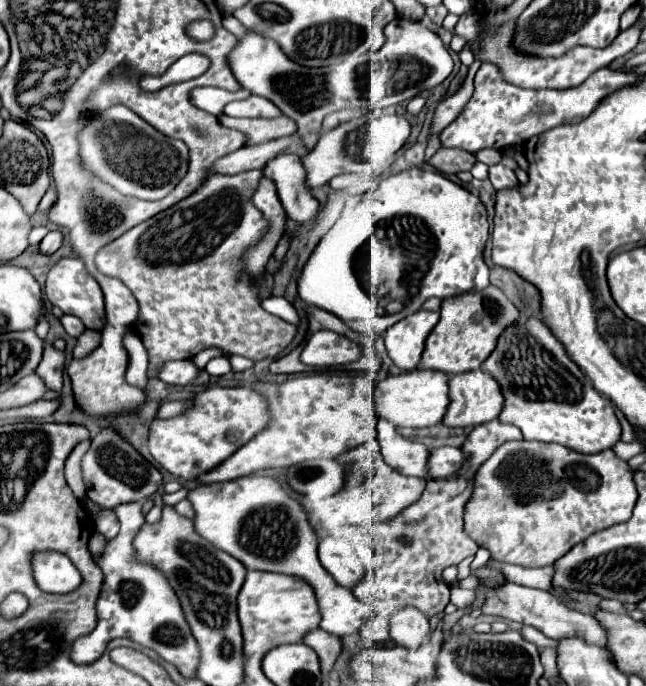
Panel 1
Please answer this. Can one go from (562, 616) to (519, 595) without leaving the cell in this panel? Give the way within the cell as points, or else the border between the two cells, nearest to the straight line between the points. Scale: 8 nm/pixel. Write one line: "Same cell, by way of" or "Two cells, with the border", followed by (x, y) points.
Same cell, by way of (539, 596)

